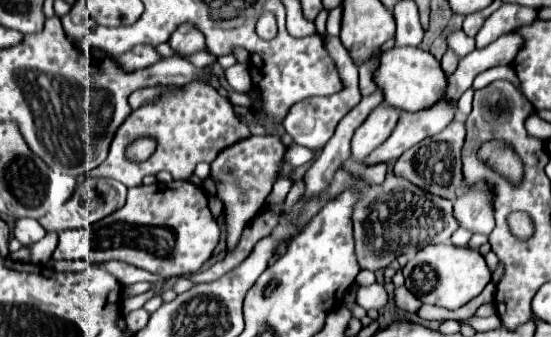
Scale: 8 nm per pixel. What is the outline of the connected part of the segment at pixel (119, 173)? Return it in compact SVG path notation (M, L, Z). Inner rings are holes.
M194 78L192 82L184 84L180 90L170 90L160 94L160 98L154 98L146 106L140 106L132 110L132 114L120 124L120 130L116 130L116 138L112 140L108 158L94 170L88 172L88 176L94 178L114 178L122 182L124 186L140 186L142 178L148 174L158 174L160 170L166 170L174 176L174 180L186 180L198 162L212 162L220 150L242 142L250 136L248 126L234 114L232 104L218 94L210 84L206 84L200 78ZM140 136L152 136L158 138L156 152L136 164L126 160L124 152L126 146L140 138Z

